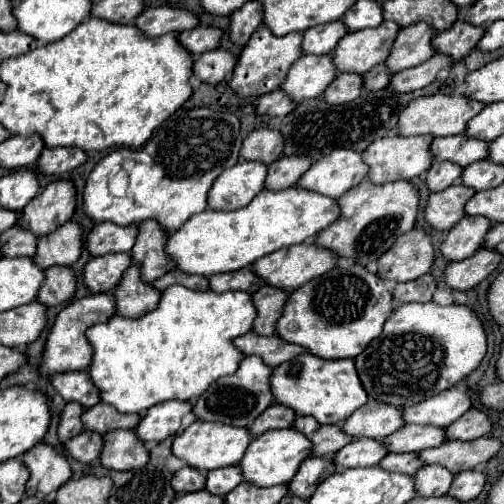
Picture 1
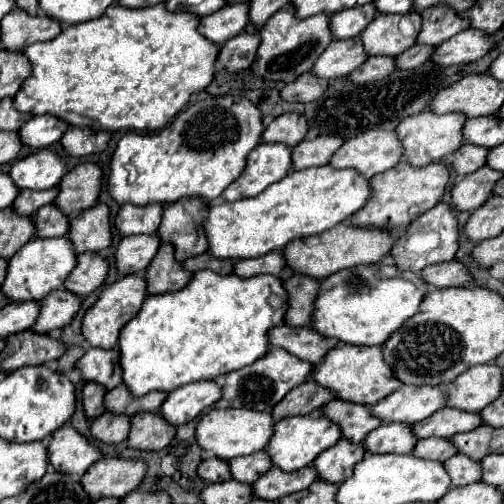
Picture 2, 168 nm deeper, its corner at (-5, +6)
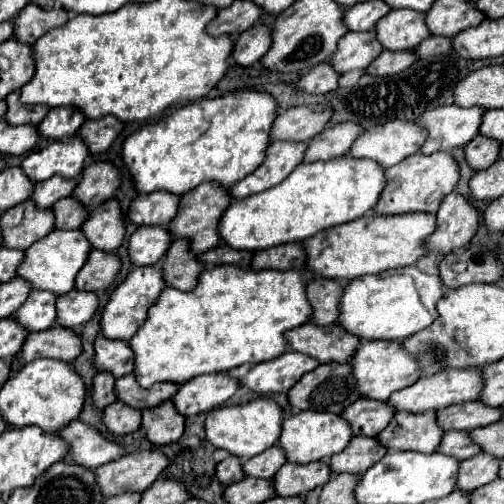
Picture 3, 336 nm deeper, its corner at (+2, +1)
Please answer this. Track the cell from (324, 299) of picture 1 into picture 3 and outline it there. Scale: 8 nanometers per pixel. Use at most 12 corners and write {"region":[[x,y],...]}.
{"region":[[415,266],[355,278],[337,324],[401,342],[437,318],[439,276]]}

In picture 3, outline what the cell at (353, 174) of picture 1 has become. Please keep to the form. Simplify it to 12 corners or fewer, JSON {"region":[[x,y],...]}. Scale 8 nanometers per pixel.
{"region":[[389,120],[353,142],[349,158],[389,168],[419,152],[427,132]]}

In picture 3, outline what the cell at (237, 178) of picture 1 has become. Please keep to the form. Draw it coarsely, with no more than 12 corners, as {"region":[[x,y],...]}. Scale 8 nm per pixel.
{"region":[[271,142],[265,162],[231,186],[247,198],[277,186],[301,164],[301,142]]}

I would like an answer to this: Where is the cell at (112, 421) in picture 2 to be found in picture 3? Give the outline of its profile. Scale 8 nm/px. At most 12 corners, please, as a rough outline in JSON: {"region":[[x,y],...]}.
{"region":[[113,402],[103,424],[113,438],[139,430],[141,412]]}

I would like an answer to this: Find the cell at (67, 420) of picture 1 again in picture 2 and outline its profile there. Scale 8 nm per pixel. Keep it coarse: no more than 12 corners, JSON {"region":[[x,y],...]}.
{"region":[[88,381],[82,391],[90,419],[100,417],[104,407],[104,385]]}

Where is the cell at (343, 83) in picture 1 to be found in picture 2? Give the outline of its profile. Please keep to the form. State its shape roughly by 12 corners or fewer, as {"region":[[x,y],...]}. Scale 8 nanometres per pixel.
{"region":[[372,55],[348,79],[356,83],[388,77],[396,57]]}

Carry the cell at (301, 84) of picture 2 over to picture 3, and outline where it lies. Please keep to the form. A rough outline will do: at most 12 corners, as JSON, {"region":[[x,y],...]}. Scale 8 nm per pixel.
{"region":[[327,64],[313,66],[299,78],[297,90],[327,94],[339,74]]}

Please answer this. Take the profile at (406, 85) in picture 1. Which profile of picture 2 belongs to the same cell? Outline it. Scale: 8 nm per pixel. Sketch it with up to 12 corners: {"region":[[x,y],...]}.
{"region":[[466,29],[436,47],[438,65],[470,63],[492,51],[496,35]]}

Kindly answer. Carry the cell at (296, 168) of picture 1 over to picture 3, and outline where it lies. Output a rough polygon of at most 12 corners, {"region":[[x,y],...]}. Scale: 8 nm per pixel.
{"region":[[361,126],[325,128],[311,138],[303,162],[331,160],[349,152]]}

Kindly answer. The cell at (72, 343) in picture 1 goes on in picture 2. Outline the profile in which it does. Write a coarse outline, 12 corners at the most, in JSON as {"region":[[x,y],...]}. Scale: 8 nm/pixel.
{"region":[[126,275],[102,289],[86,311],[82,333],[112,349],[138,315],[146,279]]}

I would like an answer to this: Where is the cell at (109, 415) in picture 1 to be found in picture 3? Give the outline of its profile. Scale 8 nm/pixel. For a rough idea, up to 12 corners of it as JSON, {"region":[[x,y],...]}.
{"region":[[135,376],[117,380],[117,400],[135,410],[155,408],[177,392],[171,382],[139,388]]}

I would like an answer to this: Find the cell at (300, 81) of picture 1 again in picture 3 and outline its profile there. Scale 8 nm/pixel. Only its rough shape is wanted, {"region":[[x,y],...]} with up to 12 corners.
{"region":[[347,32],[327,62],[365,70],[383,48],[375,32]]}

